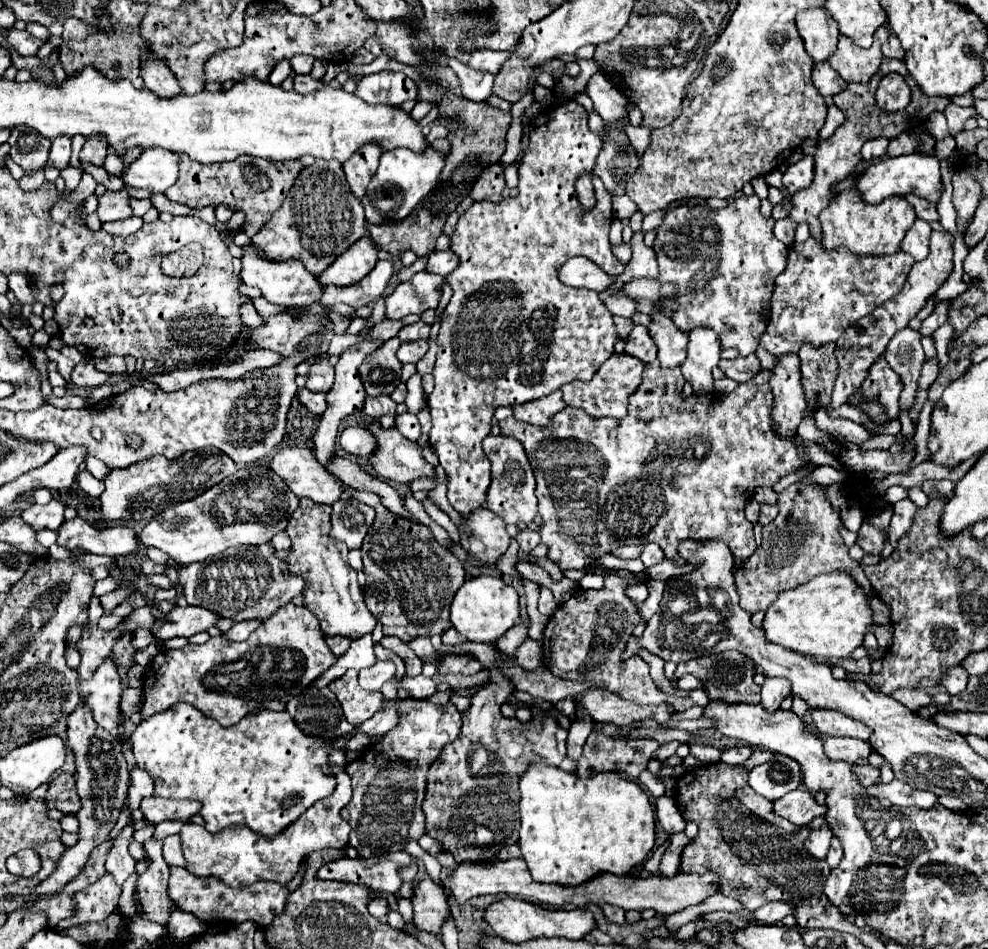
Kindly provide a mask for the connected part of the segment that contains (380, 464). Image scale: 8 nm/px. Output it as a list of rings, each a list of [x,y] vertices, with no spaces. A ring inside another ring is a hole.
[[[378,421],[368,425],[372,435],[378,439],[378,451],[370,457],[374,471],[396,483],[412,483],[422,477],[434,477],[434,467],[422,457],[422,447],[402,437],[394,427],[380,429]]]

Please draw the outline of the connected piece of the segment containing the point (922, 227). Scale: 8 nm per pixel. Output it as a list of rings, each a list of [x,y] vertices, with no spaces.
[[[916,219],[914,225],[906,231],[904,239],[902,239],[902,251],[914,255],[916,261],[922,261],[926,259],[926,255],[930,253],[930,223],[922,221],[922,219]]]

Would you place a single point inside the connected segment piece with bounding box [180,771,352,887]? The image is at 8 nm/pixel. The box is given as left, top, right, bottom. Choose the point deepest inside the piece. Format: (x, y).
(238, 857)

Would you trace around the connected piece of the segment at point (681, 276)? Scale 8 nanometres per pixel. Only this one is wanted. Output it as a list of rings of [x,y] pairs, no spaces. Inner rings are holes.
[[[742,195],[734,199],[726,209],[710,207],[678,207],[664,217],[662,223],[662,243],[654,241],[654,251],[660,259],[660,277],[658,279],[635,279],[624,285],[618,297],[626,295],[636,302],[636,311],[650,315],[652,305],[660,305],[665,315],[678,323],[680,331],[688,335],[694,327],[710,327],[716,331],[722,349],[734,347],[740,355],[750,355],[758,347],[758,339],[766,331],[764,315],[770,311],[770,299],[774,291],[776,277],[786,269],[788,247],[778,241],[772,233],[774,219],[762,217],[760,199],[756,195]],[[662,283],[678,283],[678,299],[666,299],[661,296]]]

